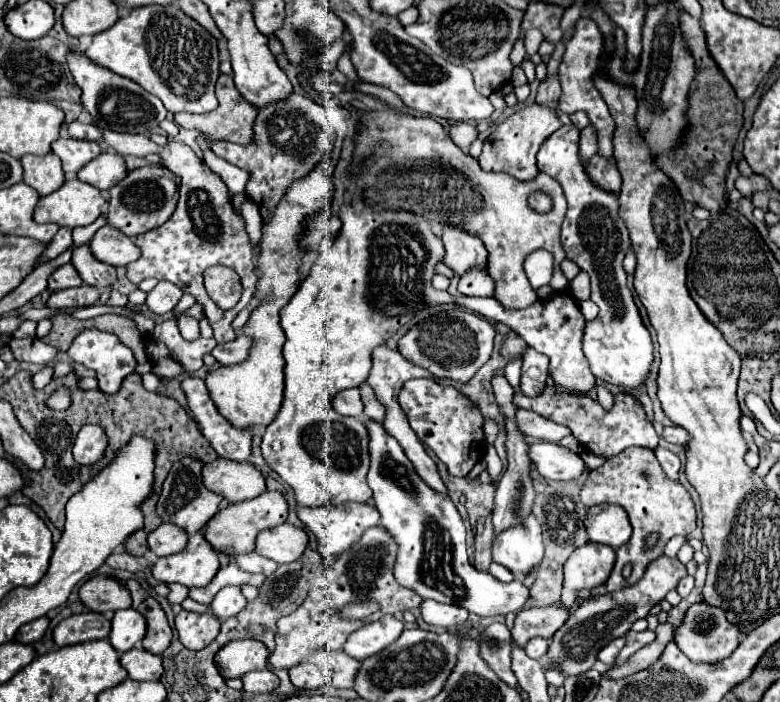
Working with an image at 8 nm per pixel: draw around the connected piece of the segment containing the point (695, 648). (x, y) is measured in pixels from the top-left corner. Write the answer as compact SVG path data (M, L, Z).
M698 602L698 604L692 604L682 620L682 624L674 630L674 642L678 644L678 648L688 656L692 658L692 662L708 662L708 664L714 664L714 662L720 662L724 658L728 658L740 644L740 632L734 624L730 624L726 620L726 612L716 608L716 606L710 606L706 602Z

